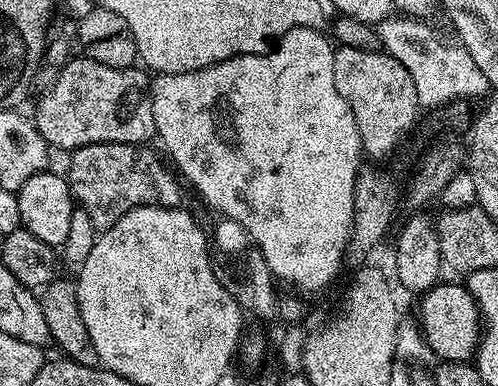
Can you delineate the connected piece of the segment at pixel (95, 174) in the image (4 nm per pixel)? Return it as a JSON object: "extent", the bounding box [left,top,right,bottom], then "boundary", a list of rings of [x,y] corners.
{"extent":[65,143,184,231],"boundary":[[[93,143],[70,154],[71,166],[65,169],[67,184],[71,187],[71,195],[78,208],[84,209],[89,219],[93,219],[96,231],[113,227],[121,215],[138,205],[179,207],[184,204],[184,186],[180,178],[168,168],[162,156],[159,158],[153,150],[147,148],[151,147],[143,143]]]}

